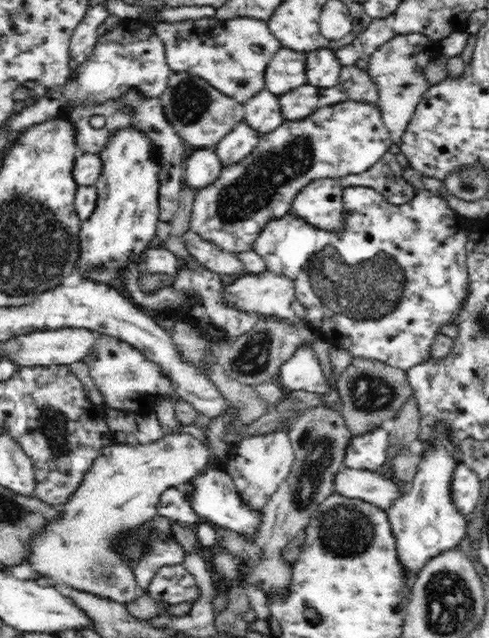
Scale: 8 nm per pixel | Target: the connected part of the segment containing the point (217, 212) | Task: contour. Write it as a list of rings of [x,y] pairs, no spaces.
[[[345,101],[320,107],[309,117],[299,121],[284,121],[273,133],[260,137],[259,143],[247,157],[239,163],[222,168],[221,175],[211,185],[196,192],[189,229],[225,251],[234,254],[249,251],[265,223],[289,213],[293,199],[309,181],[361,173],[389,153],[391,144],[389,131],[384,127],[379,108],[369,103]]]

